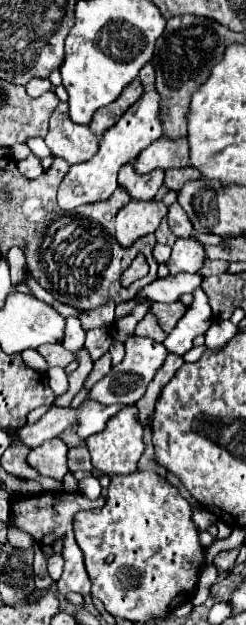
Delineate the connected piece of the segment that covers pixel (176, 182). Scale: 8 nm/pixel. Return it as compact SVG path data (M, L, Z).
M188 166L186 170L168 170L164 176L164 186L168 190L178 192L186 182L190 180L200 180L202 174L198 174L198 170L192 170L192 166Z

